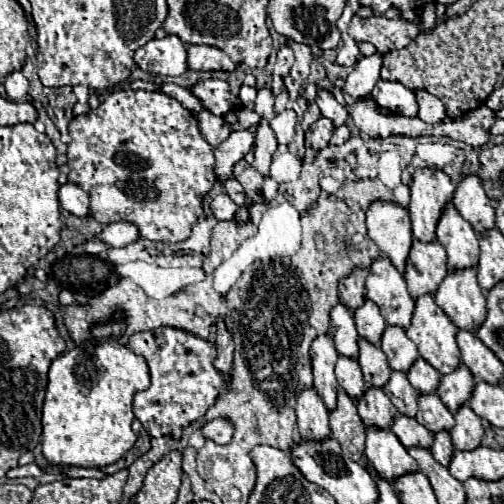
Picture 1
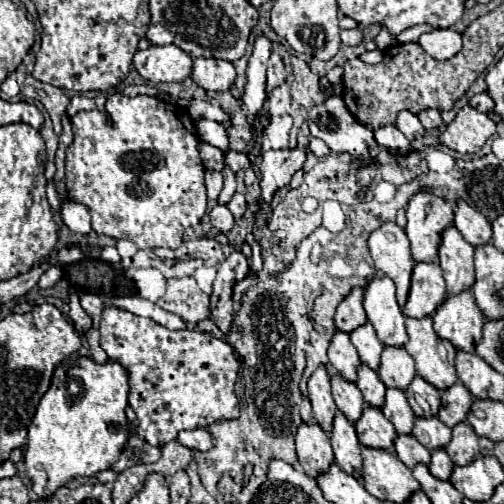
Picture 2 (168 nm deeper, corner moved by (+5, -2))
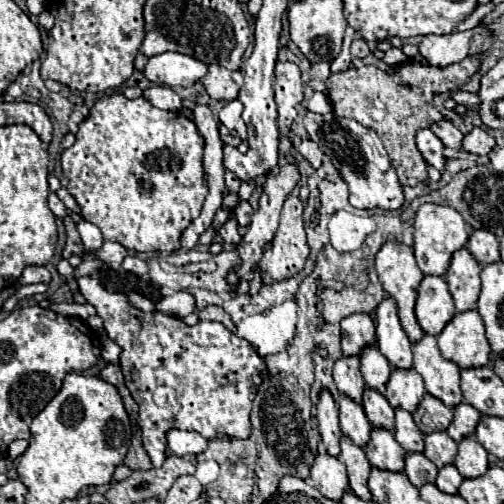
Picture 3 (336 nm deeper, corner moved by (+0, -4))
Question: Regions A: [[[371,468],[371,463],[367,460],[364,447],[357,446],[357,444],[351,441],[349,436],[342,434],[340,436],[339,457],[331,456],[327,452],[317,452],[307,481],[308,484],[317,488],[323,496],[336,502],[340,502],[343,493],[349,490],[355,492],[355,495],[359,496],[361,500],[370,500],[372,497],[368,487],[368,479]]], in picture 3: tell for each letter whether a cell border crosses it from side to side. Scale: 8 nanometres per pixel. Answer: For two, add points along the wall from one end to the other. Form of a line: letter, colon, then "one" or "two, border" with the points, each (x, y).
A: two, border (338, 457), (345, 466), (350, 489)

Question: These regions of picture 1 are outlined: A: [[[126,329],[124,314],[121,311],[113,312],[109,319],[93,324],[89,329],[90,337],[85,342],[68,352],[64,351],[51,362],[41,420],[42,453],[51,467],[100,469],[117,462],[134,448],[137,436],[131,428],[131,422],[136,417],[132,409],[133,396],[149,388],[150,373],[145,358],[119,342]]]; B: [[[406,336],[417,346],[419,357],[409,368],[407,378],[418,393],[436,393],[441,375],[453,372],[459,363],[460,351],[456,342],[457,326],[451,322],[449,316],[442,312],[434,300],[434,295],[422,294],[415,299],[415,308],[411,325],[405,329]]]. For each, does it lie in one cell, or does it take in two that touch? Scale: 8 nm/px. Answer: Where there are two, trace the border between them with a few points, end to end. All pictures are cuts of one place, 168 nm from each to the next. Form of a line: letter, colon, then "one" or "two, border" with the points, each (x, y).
A: one
B: two, border (420, 356), (431, 364), (442, 374)

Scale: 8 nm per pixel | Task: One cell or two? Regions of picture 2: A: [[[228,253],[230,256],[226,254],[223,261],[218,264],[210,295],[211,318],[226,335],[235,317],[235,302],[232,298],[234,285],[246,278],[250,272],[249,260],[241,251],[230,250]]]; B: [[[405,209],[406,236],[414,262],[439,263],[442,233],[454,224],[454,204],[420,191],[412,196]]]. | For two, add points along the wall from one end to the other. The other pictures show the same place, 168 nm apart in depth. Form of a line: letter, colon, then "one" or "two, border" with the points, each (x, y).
A: one
B: one

